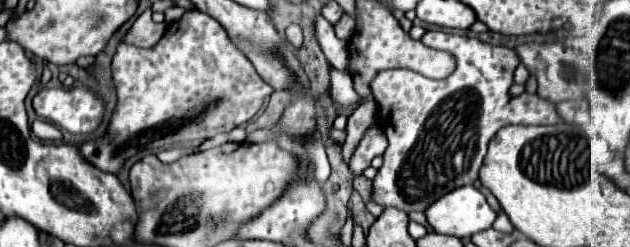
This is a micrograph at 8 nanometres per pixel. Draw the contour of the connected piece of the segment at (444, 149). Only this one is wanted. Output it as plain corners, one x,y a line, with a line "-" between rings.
441,30
425,32
421,42
427,44
429,48
451,52
457,58
457,68
449,78
429,80
413,70
383,70
371,82
371,90
379,106
381,128
389,140
383,166
379,168
373,180
373,198
377,204
383,204
387,208
393,206
403,212
413,212
413,210
425,212
425,208
431,206
443,194
459,186
473,184
479,176
481,162
487,154
487,144
497,134
499,128
509,124
559,124
561,122
553,102
527,92
521,96
509,94
509,88
513,84
513,72
519,64
519,58
513,50
505,46
491,46
469,36
447,34

